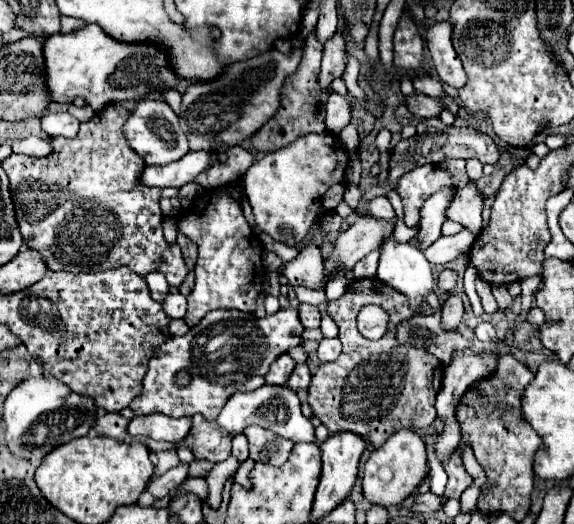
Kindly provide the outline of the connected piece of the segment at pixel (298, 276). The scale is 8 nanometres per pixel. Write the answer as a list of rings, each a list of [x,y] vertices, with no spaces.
[[[316,228],[312,240],[298,252],[298,256],[290,262],[286,262],[282,266],[282,274],[288,278],[288,282],[292,286],[306,286],[306,288],[322,288],[322,278],[324,278],[324,260],[320,256],[320,244],[322,244],[322,238],[324,238],[324,232],[322,228]]]

